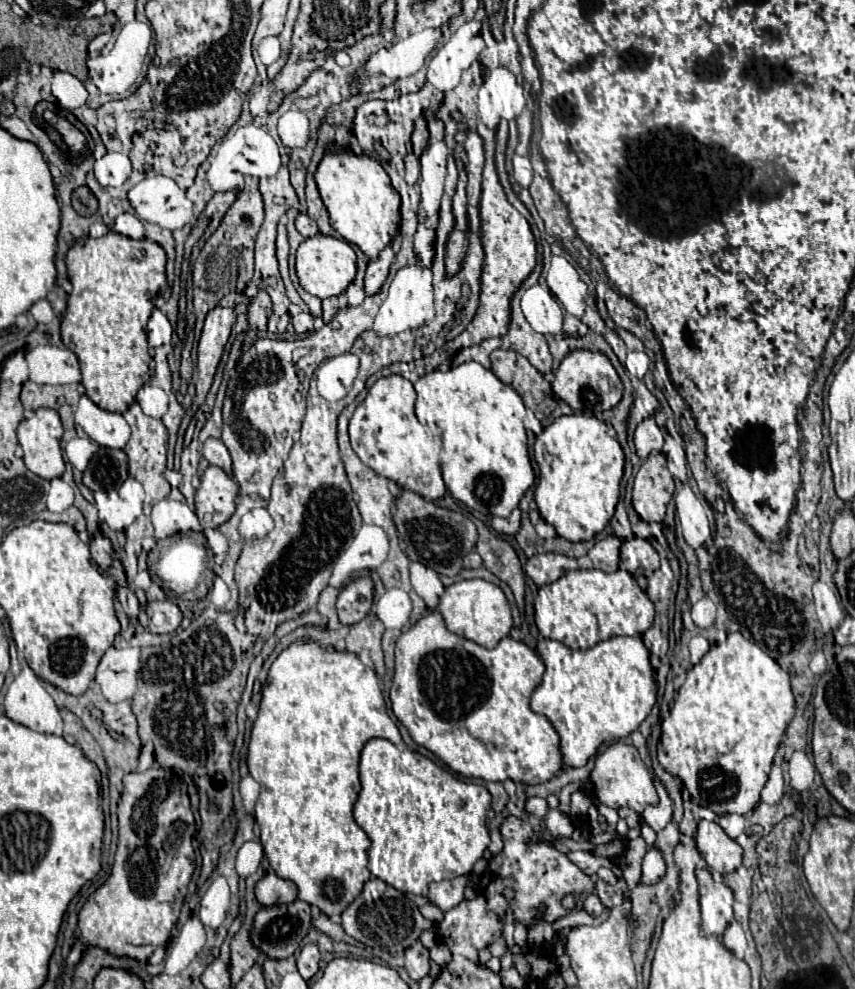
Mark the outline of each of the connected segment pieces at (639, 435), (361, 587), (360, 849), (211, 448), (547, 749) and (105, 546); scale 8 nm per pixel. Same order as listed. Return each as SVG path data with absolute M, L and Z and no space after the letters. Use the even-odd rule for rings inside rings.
M646 418L636 426L634 446L640 460L646 460L652 452L662 452L664 446L664 430L654 422L654 418Z
M368 578L352 580L340 590L336 610L342 626L354 626L368 614L372 606L372 592L372 580Z
M294 642L280 652L268 674L272 682L262 692L246 758L250 776L260 784L260 796L254 808L260 840L276 876L294 882L300 900L334 918L354 902L370 878L370 838L352 818L352 806L360 792L360 752L370 738L386 738L400 748L404 748L404 742L398 726L386 714L374 668L362 664L356 654L336 652L332 648L322 650L314 642Z
M218 438L206 440L206 442L204 442L204 458L206 458L212 466L218 466L220 470L224 470L226 474L232 472L230 452L228 452L228 448L222 444L222 440L218 440Z
M426 610L420 620L396 640L394 678L390 686L392 712L416 744L434 752L450 770L466 778L494 782L510 778L522 784L542 784L562 768L556 730L544 716L532 712L528 706L528 700L534 688L542 682L542 676L544 662L526 644L506 636L488 650L468 638L448 632L442 614L438 610Z
M96 532L96 534L92 536L92 540L90 540L90 552L92 552L94 562L96 562L100 568L108 568L108 566L110 566L110 562L112 562L112 558L110 558L112 544L110 544L110 540L108 540L104 534Z

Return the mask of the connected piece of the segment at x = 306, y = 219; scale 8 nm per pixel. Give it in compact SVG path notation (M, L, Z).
M298 214L298 218L296 218L296 230L302 234L302 236L306 236L306 238L312 238L312 236L316 236L318 234L318 226L316 226L316 222L308 216L308 214Z

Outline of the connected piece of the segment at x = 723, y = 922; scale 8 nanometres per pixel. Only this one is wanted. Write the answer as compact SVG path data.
M696 870L696 878L700 886L702 930L710 936L722 936L734 918L734 892L724 882L716 882L708 870Z

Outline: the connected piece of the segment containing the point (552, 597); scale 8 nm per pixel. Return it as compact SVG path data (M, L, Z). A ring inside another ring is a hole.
M594 568L566 572L560 580L538 590L534 610L536 626L544 638L580 650L614 636L642 636L654 622L654 604L626 570L612 574Z

